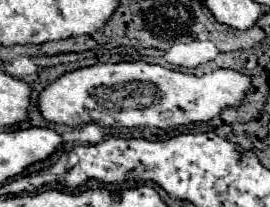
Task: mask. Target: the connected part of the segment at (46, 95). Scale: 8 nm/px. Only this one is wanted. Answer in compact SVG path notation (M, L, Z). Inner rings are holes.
M145 62L95 64L67 72L51 82L39 94L39 112L47 122L65 124L71 128L79 128L89 122L127 128L173 128L191 122L207 122L215 118L223 108L239 106L249 86L249 76L235 70L215 70L203 76L187 76Z

